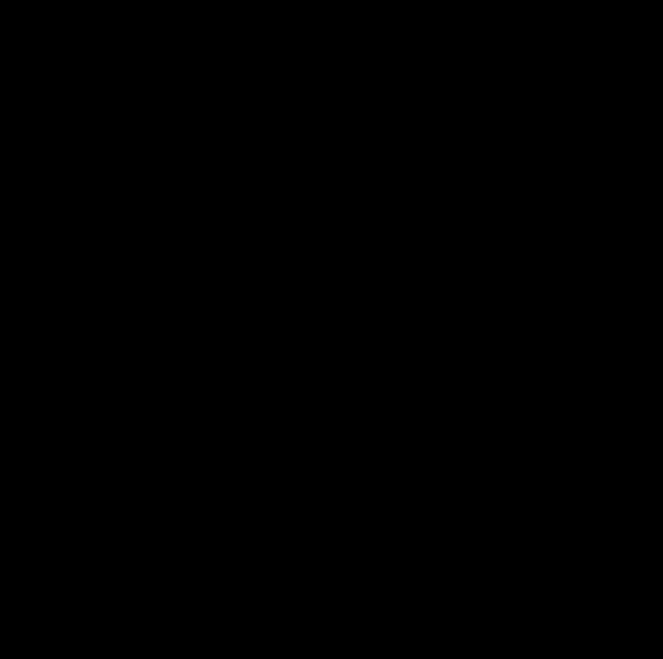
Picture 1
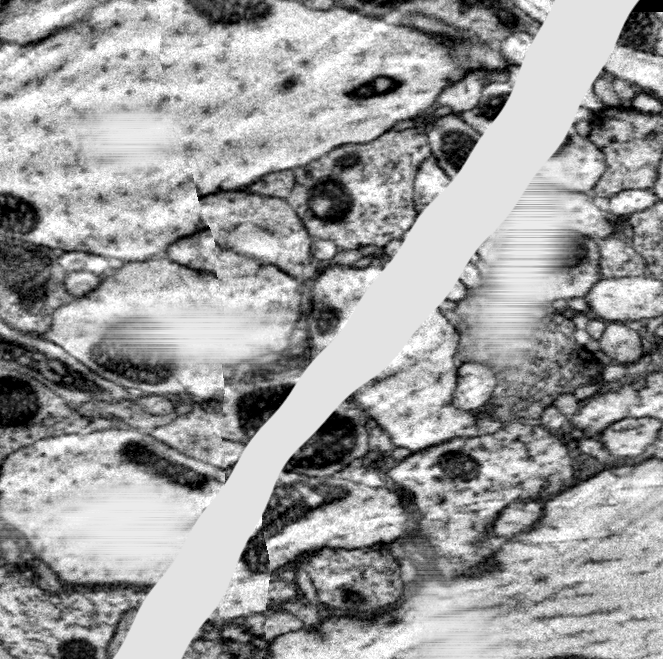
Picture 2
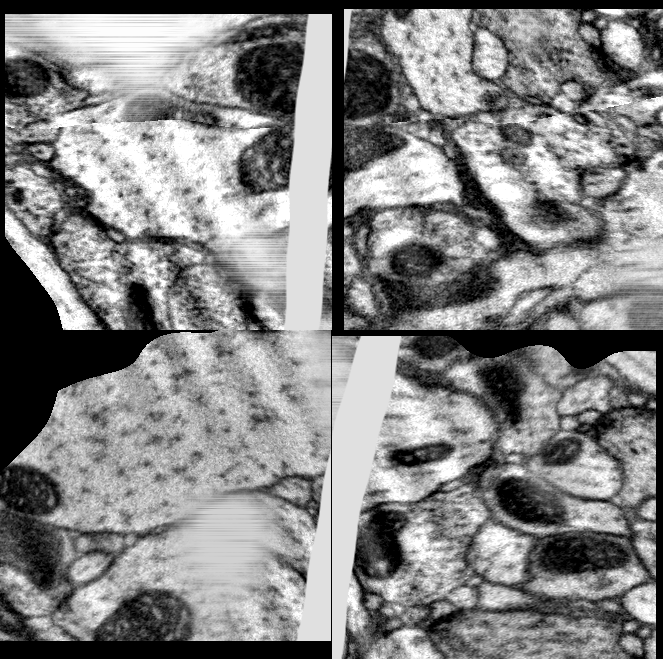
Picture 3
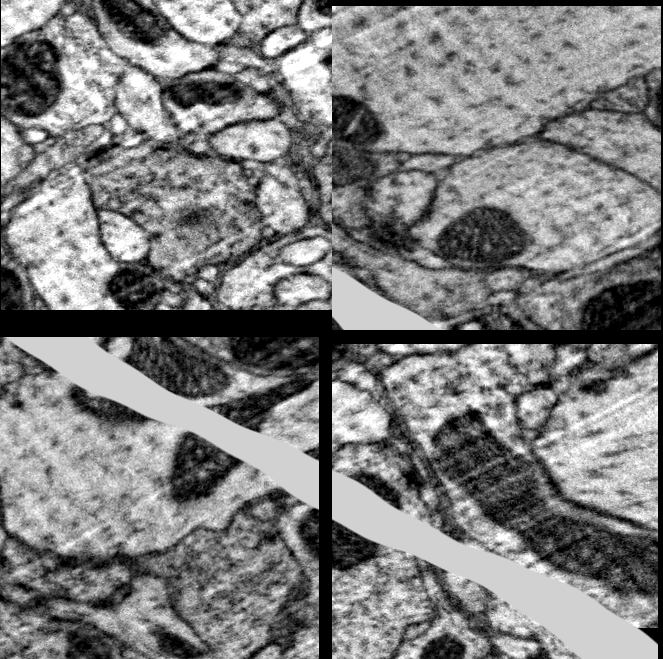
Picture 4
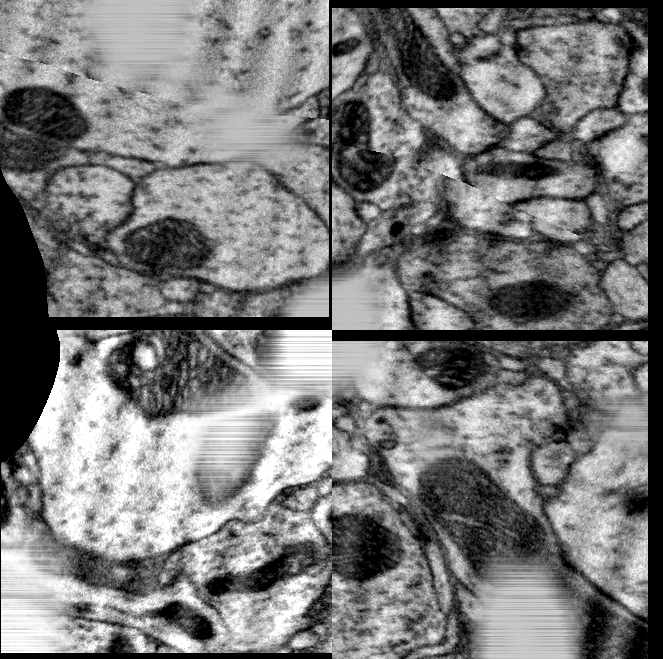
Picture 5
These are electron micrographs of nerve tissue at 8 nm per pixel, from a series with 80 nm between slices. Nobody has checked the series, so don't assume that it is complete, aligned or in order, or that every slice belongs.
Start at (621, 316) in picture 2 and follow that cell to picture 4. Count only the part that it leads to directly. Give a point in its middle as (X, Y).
(267, 140)

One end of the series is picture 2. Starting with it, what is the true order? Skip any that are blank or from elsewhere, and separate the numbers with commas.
2, 3, 4, 5

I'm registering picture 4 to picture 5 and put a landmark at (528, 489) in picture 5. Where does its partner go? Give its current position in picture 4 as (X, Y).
(524, 434)

